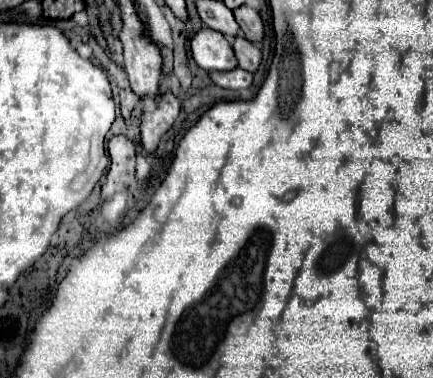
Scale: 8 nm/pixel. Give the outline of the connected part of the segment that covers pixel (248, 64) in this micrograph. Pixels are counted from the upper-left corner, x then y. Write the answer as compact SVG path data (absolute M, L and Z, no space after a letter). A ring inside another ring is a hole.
M237 35L233 41L233 51L235 57L239 61L239 67L245 71L257 71L257 67L261 65L261 51L259 47L255 47L251 41L247 41L243 35Z

